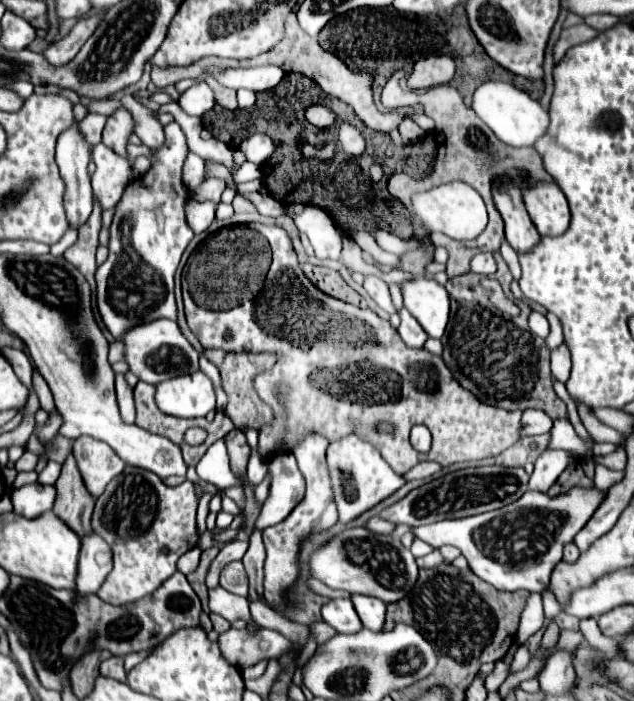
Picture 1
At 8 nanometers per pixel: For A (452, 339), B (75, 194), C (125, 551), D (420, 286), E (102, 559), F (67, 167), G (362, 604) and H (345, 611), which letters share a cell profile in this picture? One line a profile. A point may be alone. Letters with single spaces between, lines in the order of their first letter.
A
B F
C
D
E
G
H

